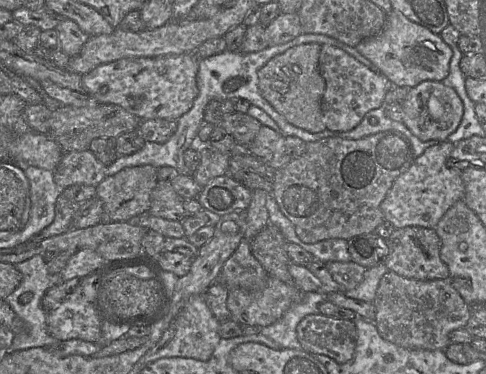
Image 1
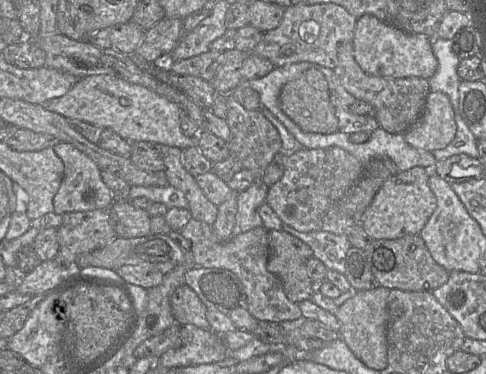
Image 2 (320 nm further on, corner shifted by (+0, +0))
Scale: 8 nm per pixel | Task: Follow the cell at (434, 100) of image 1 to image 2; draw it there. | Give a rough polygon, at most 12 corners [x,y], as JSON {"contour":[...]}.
{"contour":[[430,91],[403,135],[410,146],[444,149],[456,131],[448,96]]}

